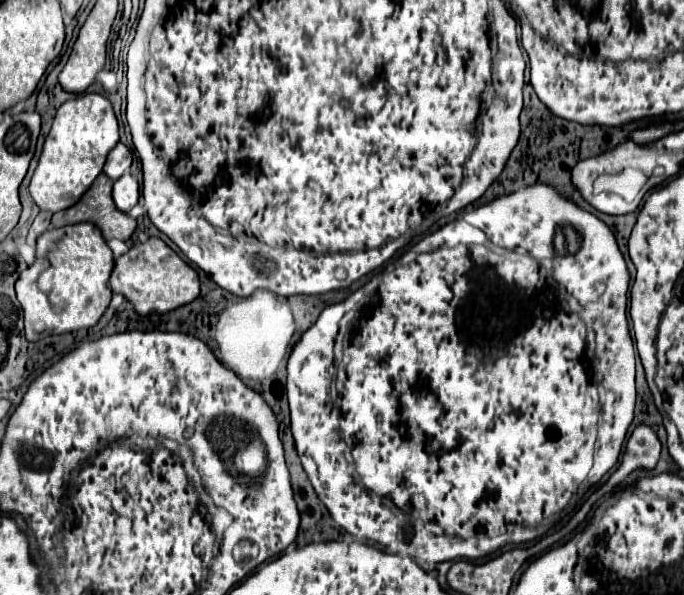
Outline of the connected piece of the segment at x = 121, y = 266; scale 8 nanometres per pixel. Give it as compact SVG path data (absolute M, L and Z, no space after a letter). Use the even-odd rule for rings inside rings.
M150 238L146 244L142 244L140 254L130 250L128 254L120 256L116 260L116 266L114 266L112 276L110 276L110 288L112 288L112 292L124 294L134 304L138 314L170 312L174 308L190 304L200 294L196 270L192 266L188 266L160 238Z

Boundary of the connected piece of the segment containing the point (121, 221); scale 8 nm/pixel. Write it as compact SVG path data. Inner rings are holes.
M100 174L90 190L74 206L52 216L52 226L56 228L78 222L96 224L106 240L128 240L136 230L136 220L114 206L112 180L106 174Z

